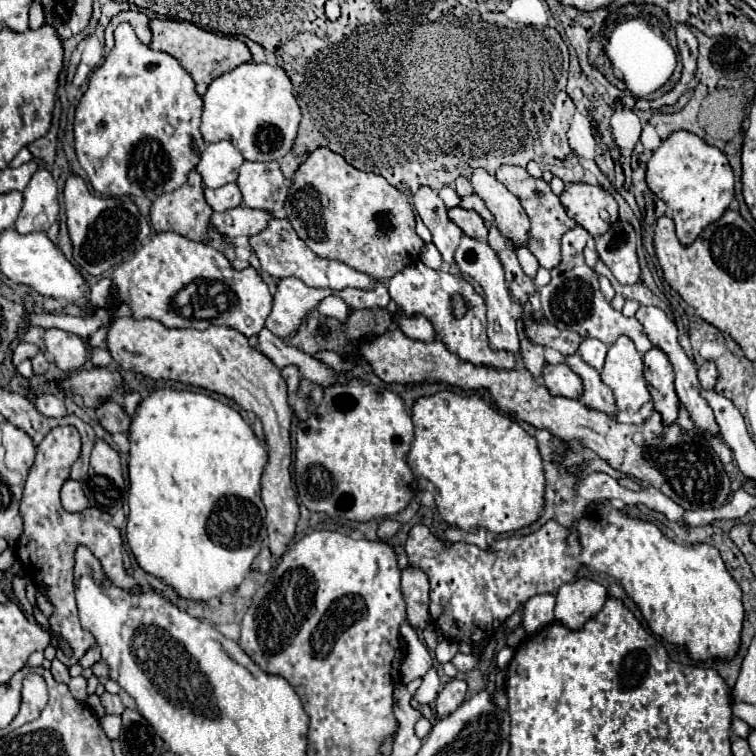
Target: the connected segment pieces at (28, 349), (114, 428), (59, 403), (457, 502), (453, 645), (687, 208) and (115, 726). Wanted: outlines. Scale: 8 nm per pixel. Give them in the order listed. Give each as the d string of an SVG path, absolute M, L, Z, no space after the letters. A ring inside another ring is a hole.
M21 341L21 343L19 343L15 349L13 349L11 361L13 361L13 365L17 367L17 365L19 365L21 361L25 361L25 359L33 359L33 357L35 357L35 353L39 353L39 347L37 347L37 345Z
M107 401L97 409L99 423L109 433L127 433L131 427L131 417L125 413L125 409L117 401Z
M51 393L39 395L39 397L35 399L35 407L37 407L37 411L39 411L41 415L45 415L45 417L65 417L65 415L67 415L63 399L61 399L61 397L55 397L55 395L51 395Z
M441 391L433 397L415 401L413 425L415 441L407 455L407 463L419 481L419 489L429 491L435 497L437 511L445 523L467 533L487 529L499 535L519 531L539 521L545 505L543 461L537 449L537 439L531 437L517 421L501 415L481 397L461 397L451 391Z
M444 639L438 644L434 652L436 659L441 664L447 663L459 652L458 643L451 641L451 639Z
M675 131L661 141L647 163L645 181L669 207L669 215L677 225L677 237L683 245L693 243L709 223L717 221L727 211L735 187L735 177L725 153L691 131Z
M106 714L100 719L100 723L108 738L119 738L122 728L121 716Z

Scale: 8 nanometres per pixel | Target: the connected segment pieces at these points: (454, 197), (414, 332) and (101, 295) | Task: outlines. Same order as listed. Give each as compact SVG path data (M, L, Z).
M443 187L441 191L439 191L439 197L443 199L443 203L447 205L447 207L457 207L459 205L459 195L451 189L451 187Z
M397 313L395 317L397 317L397 321L399 321L401 331L403 331L407 337L417 339L417 341L435 341L435 339L439 339L439 333L435 331L433 323L431 323L425 315L405 317L405 315Z
M105 277L99 283L91 285L91 305L103 305L105 297L109 295L109 287L111 287L111 279Z

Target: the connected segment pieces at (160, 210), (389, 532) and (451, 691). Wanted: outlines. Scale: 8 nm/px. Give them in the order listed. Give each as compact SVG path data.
M191 171L189 173L189 179L185 185L181 185L179 189L175 189L173 193L163 193L159 195L153 205L151 205L151 225L157 233L163 233L163 231L175 231L191 241L201 241L201 243L209 243L209 237L207 237L207 231L209 231L209 225L211 225L211 215L213 215L213 209L207 205L207 201L203 199L203 179L197 171Z
M387 519L387 521L383 521L383 523L377 527L377 535L379 535L379 539L383 539L383 541L393 539L397 533L399 533L399 523L393 521L393 519Z
M451 679L451 683L447 683L443 687L443 691L437 695L437 701L435 701L437 715L439 717L451 715L465 701L465 691L467 691L467 683L465 681Z

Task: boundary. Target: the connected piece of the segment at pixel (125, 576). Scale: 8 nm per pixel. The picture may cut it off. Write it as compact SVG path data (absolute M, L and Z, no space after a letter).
M55 427L45 439L37 445L35 463L27 475L23 499L21 499L21 515L23 515L23 533L17 543L17 557L21 559L25 573L47 591L47 601L53 605L53 613L49 617L51 631L55 635L69 641L73 647L73 665L81 661L81 657L95 645L95 637L91 631L83 629L79 623L79 613L75 607L75 587L73 587L73 567L75 567L75 547L85 545L99 559L103 573L115 587L131 591L139 595L143 587L139 581L127 573L121 559L121 533L113 527L111 515L99 509L85 509L79 513L69 513L63 509L59 501L59 491L63 483L69 479L71 465L79 459L81 439L75 427Z

